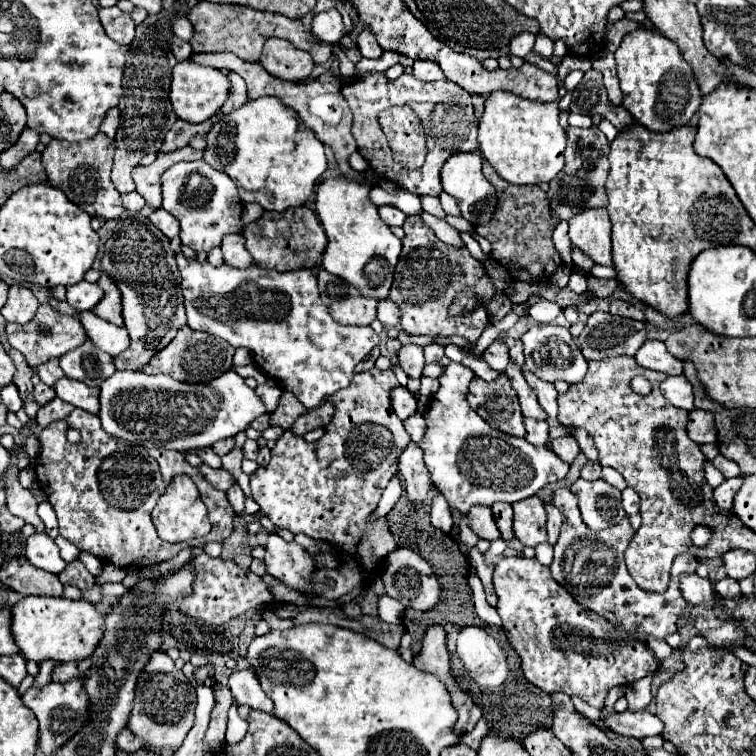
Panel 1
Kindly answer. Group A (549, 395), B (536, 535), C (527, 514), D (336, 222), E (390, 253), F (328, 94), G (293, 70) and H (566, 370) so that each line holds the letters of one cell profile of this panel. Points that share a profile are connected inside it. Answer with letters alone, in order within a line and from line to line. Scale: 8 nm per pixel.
A
B C
D E
F
G
H

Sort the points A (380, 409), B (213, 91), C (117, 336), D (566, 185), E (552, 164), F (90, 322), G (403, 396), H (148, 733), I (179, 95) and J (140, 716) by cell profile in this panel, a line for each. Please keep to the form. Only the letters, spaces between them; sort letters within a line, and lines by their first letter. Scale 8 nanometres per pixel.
A
B I
C F
D
E
G
H J

